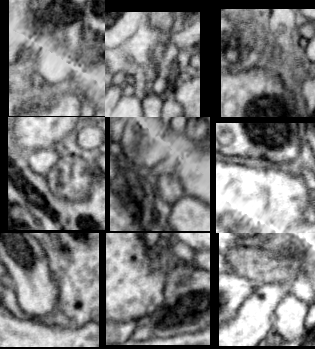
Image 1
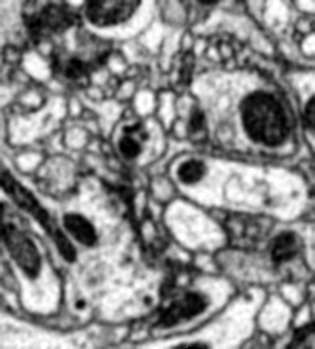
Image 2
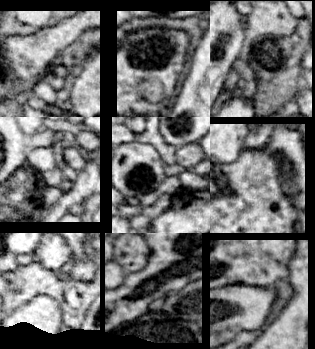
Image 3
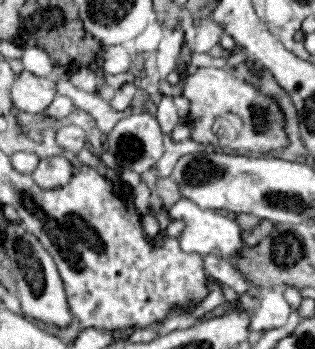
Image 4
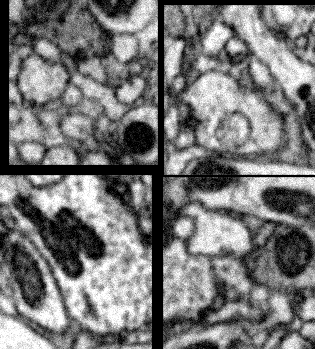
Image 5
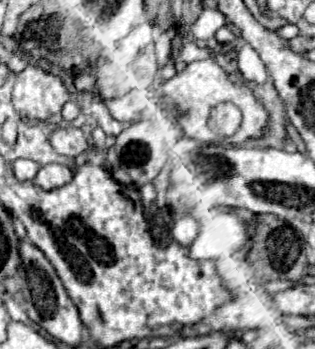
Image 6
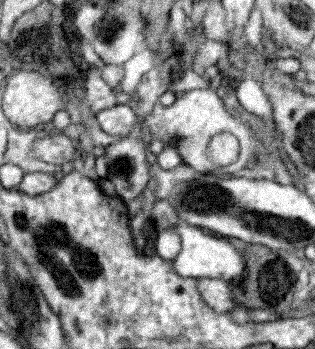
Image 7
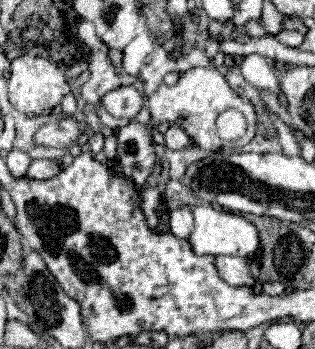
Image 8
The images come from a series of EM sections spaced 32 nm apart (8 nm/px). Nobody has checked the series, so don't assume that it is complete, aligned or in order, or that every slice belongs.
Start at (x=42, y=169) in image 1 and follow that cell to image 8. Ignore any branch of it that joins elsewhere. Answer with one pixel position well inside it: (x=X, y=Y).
(x=18, y=162)

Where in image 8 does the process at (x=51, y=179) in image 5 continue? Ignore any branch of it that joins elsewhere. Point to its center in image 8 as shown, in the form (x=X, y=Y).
(x=42, y=170)

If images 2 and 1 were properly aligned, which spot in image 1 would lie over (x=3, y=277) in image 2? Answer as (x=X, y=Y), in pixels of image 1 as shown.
(x=1, y=278)

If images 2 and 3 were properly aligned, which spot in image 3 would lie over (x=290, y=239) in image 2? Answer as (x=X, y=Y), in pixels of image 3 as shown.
(x=259, y=46)

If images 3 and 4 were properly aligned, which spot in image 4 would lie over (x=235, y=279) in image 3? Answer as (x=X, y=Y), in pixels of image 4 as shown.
(x=66, y=276)

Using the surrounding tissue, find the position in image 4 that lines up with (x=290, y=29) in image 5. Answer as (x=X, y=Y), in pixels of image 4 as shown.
(x=284, y=24)

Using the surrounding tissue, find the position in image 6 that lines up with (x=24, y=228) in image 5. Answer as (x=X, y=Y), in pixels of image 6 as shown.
(x=34, y=234)

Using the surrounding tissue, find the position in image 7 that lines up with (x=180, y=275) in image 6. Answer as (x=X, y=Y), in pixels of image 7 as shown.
(x=161, y=290)

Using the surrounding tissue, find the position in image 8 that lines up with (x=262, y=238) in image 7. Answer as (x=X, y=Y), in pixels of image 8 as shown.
(x=274, y=212)

